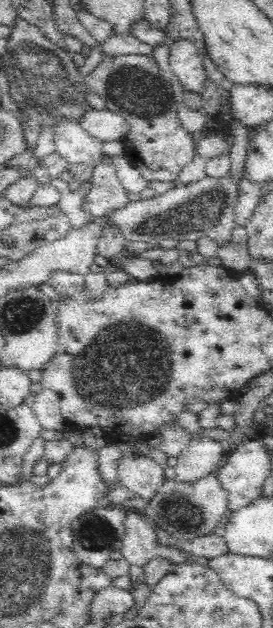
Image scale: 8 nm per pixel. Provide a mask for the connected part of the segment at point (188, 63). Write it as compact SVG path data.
M180 38L170 47L169 65L184 90L201 92L207 78L204 59L204 51L189 38Z

